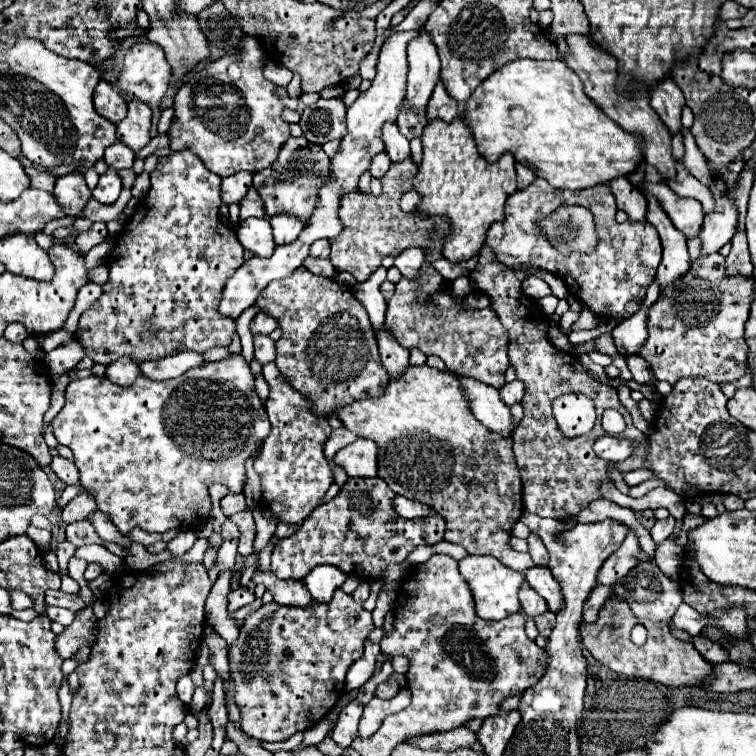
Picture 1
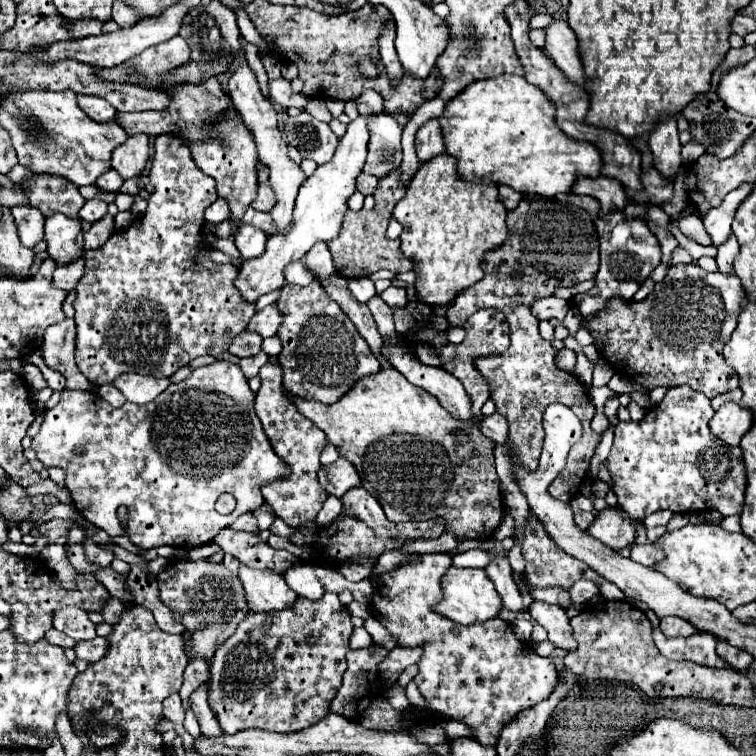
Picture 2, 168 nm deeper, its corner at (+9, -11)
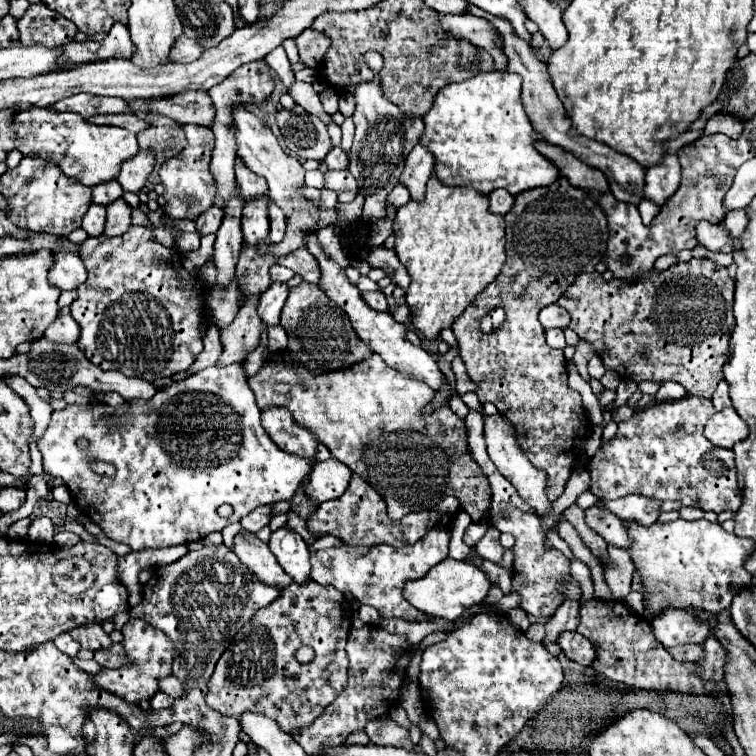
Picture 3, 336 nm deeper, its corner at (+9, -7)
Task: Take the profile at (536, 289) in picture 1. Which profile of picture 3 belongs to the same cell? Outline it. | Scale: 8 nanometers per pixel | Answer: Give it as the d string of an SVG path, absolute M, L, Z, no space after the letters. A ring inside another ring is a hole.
M552 303L552 305L548 305L546 309L540 311L538 319L540 319L540 323L542 323L544 327L558 327L558 329L564 329L564 327L568 327L570 315L564 311L564 307L560 307L558 303Z

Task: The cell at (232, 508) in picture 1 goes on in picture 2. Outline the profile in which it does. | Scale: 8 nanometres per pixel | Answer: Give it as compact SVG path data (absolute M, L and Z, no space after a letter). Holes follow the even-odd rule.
M246 513L246 515L242 515L242 517L238 517L232 525L230 525L230 529L242 529L242 531L258 531L258 521L256 521L256 517L252 515L252 513Z

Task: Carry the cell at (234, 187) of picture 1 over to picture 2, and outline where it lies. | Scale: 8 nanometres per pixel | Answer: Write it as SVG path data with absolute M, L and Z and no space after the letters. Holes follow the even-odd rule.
M216 199L206 211L204 211L204 219L212 225L218 225L222 221L228 219L228 207L226 207L226 201L224 199Z

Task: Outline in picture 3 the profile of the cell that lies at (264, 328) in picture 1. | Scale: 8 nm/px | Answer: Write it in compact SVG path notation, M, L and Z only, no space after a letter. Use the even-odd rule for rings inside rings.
M272 283L272 287L260 295L258 315L262 323L266 323L268 327L280 323L280 313L286 303L286 297L288 297L288 287L284 283Z

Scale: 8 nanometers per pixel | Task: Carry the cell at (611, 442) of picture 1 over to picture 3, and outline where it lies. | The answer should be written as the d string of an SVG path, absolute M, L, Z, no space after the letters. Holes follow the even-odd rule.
M684 395L676 401L656 403L644 411L636 411L630 421L618 423L616 437L600 447L588 465L592 477L590 491L598 499L618 499L630 493L638 493L652 499L680 501L684 507L698 507L702 511L738 511L742 505L742 491L738 487L738 473L734 465L732 449L714 447L704 437L704 425L714 415L714 405L708 399L696 395Z

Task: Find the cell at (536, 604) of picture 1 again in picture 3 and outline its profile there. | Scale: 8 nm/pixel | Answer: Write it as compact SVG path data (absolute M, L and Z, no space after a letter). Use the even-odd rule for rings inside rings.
M490 525L488 533L476 543L476 551L480 553L482 559L488 559L496 565L502 565L502 553L504 553L504 547L498 543L498 537L500 537L500 531L496 527Z

